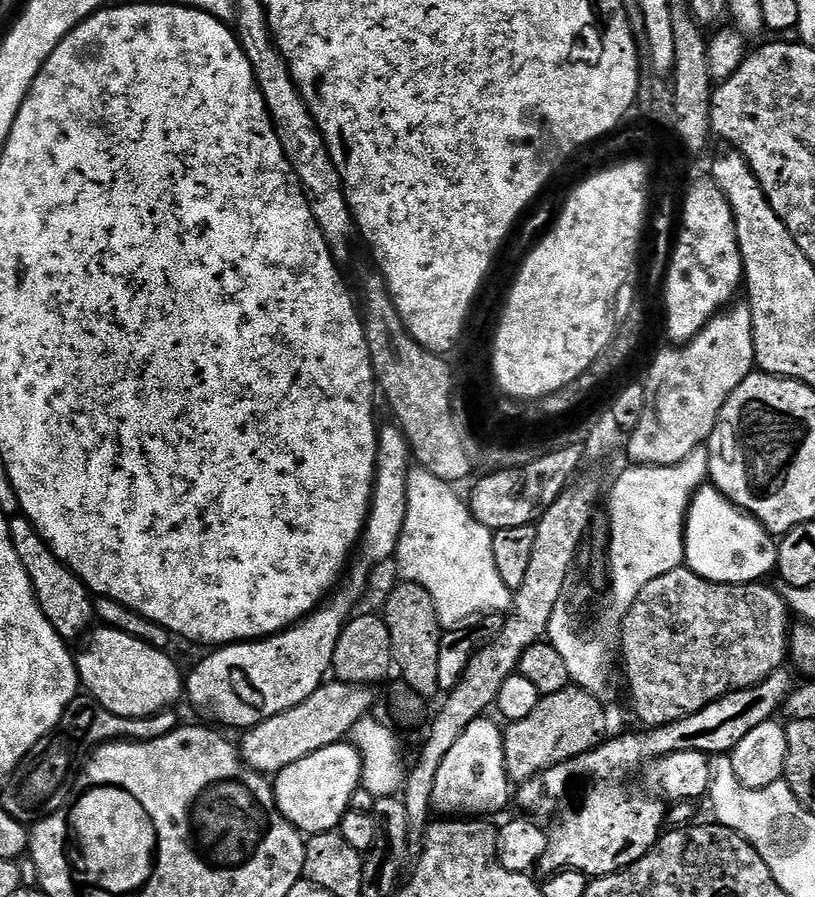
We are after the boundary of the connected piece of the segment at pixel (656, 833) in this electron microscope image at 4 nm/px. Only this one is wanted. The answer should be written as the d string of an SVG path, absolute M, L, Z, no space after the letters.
M782 667L774 674L770 674L753 688L739 688L737 692L727 692L722 698L710 702L702 711L696 712L693 716L679 720L674 724L667 724L664 728L650 728L639 730L633 736L624 736L621 740L605 739L603 744L599 744L593 752L582 754L573 760L567 760L564 764L559 764L548 769L536 780L528 780L519 785L520 804L526 811L532 812L536 808L536 795L540 788L544 791L544 804L552 808L556 815L556 821L552 824L552 830L547 833L548 846L541 855L538 863L538 871L541 877L547 878L555 876L557 872L565 870L569 872L581 872L589 878L599 878L609 876L615 872L621 872L623 868L629 868L634 862L638 862L652 850L652 847L659 842L666 825L666 806L663 799L655 795L643 794L644 796L631 796L626 789L620 785L620 780L627 778L631 772L643 769L652 764L661 756L668 756L672 752L700 751L707 754L724 754L738 746L754 726L762 726L762 722L773 719L777 713L783 709L784 701L794 689L792 682L793 673L787 667Z

